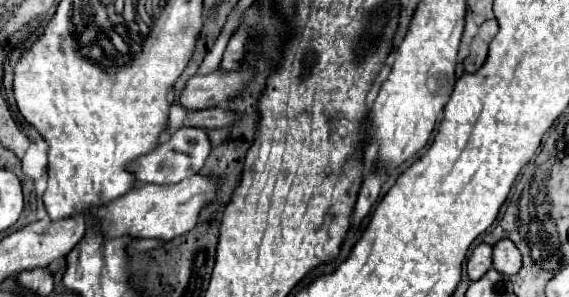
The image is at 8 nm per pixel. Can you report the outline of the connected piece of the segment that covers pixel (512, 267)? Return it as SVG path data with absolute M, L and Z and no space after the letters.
M501 239L493 245L493 269L503 275L515 275L521 269L521 253L513 241Z

